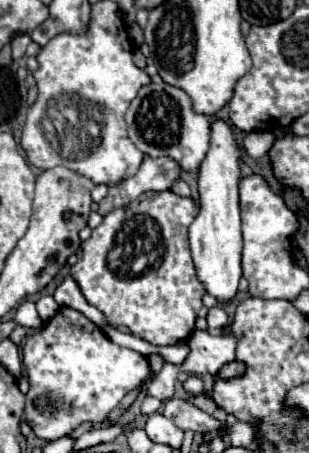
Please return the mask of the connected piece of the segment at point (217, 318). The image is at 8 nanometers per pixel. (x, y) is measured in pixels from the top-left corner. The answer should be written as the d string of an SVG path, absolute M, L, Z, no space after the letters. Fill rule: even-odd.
M220 304L208 310L208 328L210 330L220 330L226 324L228 324L228 314L226 314L226 310Z

